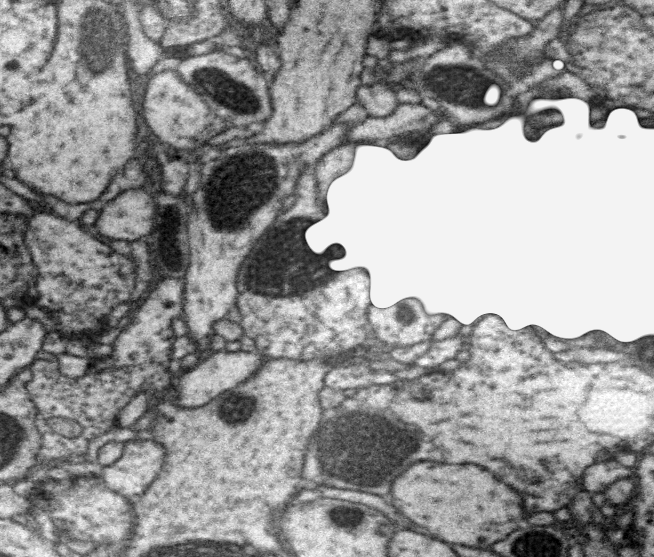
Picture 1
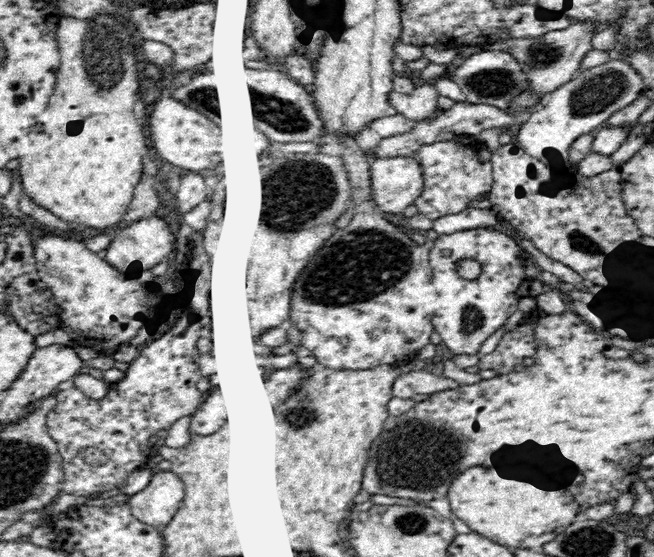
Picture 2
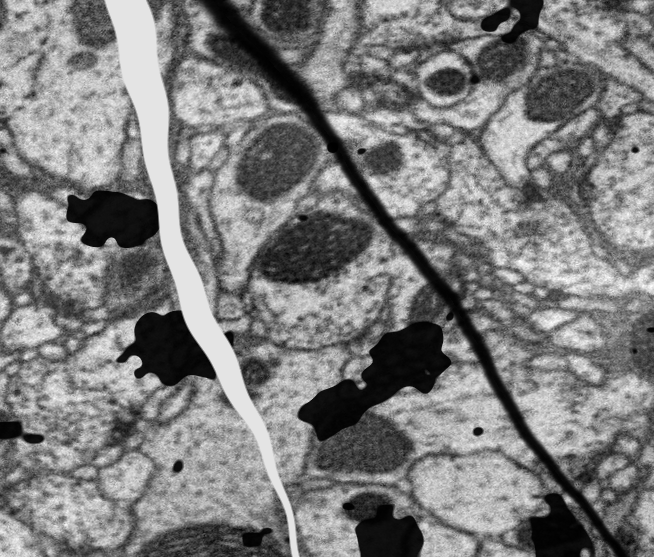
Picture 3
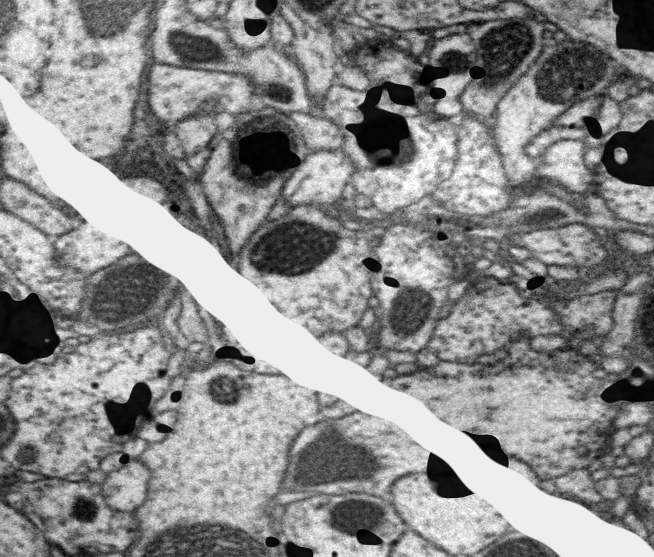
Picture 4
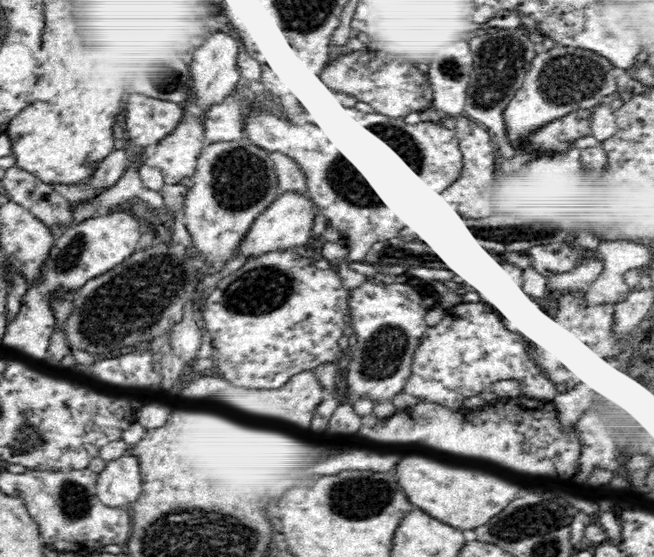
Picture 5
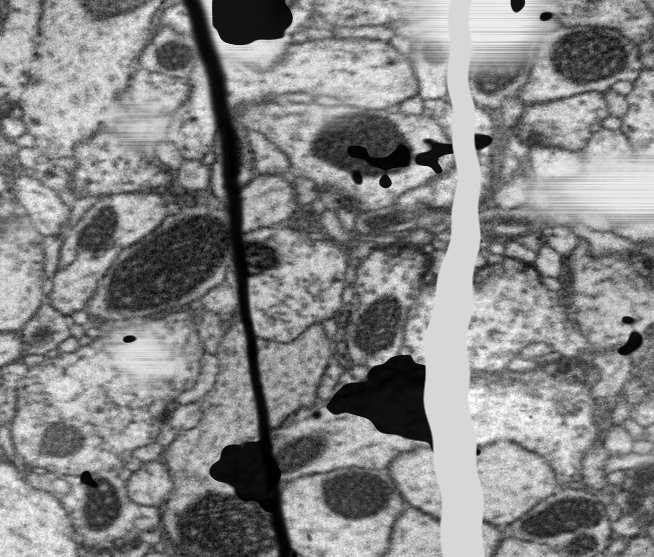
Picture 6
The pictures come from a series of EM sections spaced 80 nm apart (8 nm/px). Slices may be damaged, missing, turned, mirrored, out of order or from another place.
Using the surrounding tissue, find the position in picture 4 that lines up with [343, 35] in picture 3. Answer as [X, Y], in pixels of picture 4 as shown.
[360, 10]

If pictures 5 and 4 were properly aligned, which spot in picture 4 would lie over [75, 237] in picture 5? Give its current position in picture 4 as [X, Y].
[67, 240]

